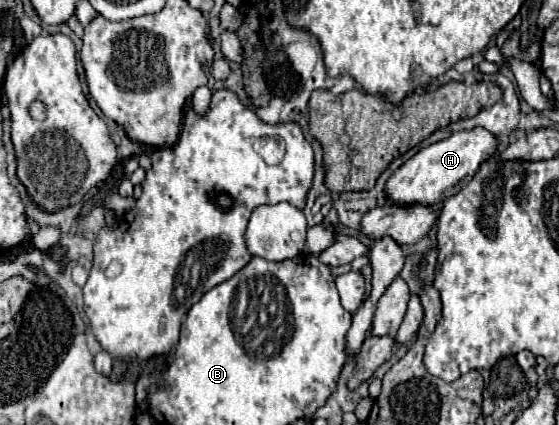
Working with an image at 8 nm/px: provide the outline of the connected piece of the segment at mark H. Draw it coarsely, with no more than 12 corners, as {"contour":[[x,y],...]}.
{"contour":[[485,128],[421,148],[387,180],[393,204],[439,204],[497,154]]}

